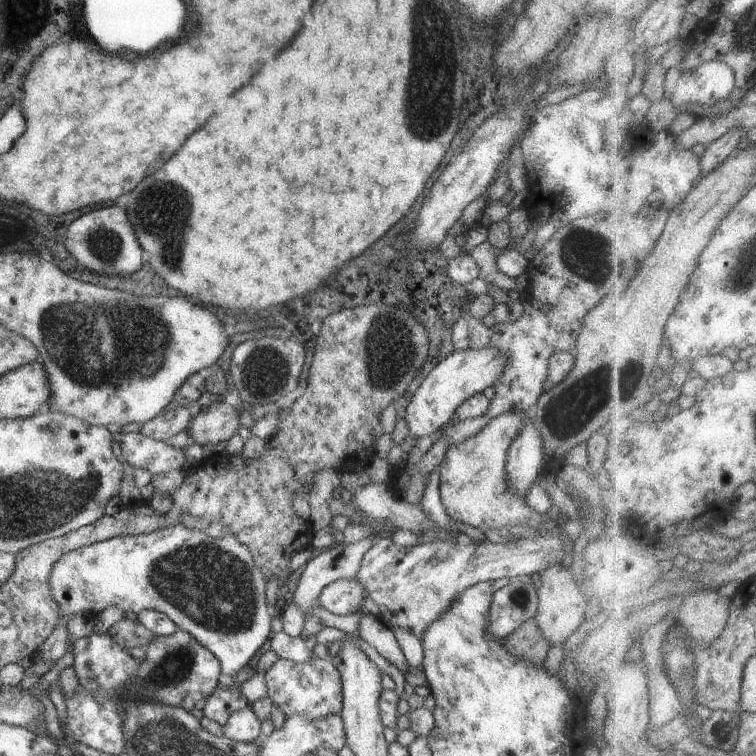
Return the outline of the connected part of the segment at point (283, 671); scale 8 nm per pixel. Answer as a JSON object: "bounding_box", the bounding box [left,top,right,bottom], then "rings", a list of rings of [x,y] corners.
{"bounding_box":[264,657,342,720],"rings":[[[314,657],[312,662],[308,660],[308,662],[300,664],[279,659],[270,670],[266,671],[264,676],[270,700],[276,706],[280,706],[282,712],[287,716],[295,713],[304,718],[308,716],[308,720],[318,720],[328,714],[342,713],[341,675],[336,666],[328,660]]]}

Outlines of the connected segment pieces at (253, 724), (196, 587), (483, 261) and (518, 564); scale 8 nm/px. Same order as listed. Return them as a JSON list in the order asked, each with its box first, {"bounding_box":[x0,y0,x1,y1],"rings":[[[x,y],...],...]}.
[{"bounding_box":[222,706,262,742],"rings":[[[253,706],[238,710],[222,726],[222,737],[235,742],[258,742],[262,740],[261,721]]]},{"bounding_box":[50,524,274,676],"rings":[[[184,524],[160,528],[135,536],[120,536],[94,545],[78,548],[62,556],[50,574],[50,590],[60,606],[59,615],[97,618],[108,606],[117,606],[124,613],[152,610],[166,614],[178,629],[188,632],[204,648],[216,656],[221,675],[234,676],[255,656],[271,636],[274,612],[268,608],[262,570],[256,566],[250,550],[234,536],[214,538],[204,532],[186,528]]]},{"bounding_box":[468,241,516,291],"rings":[[[488,241],[479,244],[471,252],[468,252],[478,265],[478,278],[487,281],[490,284],[505,288],[507,291],[516,288],[514,278],[504,275],[497,267],[498,249]]]},{"bounding_box":[357,531,564,638],"rings":[[[561,531],[541,534],[538,537],[519,540],[509,540],[502,543],[492,543],[484,540],[480,544],[470,544],[469,541],[450,542],[450,540],[434,539],[416,546],[405,547],[395,544],[389,534],[376,536],[372,548],[364,554],[357,580],[364,584],[366,594],[380,610],[380,620],[391,628],[402,627],[412,631],[421,638],[425,628],[432,624],[443,612],[448,610],[453,600],[469,586],[480,581],[495,581],[499,578],[514,578],[514,576],[536,576],[548,565],[564,562],[564,543],[559,539]]]}]

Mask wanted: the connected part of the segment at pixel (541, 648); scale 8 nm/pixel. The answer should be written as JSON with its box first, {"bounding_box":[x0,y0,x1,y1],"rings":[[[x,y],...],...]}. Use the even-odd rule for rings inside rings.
{"bounding_box":[504,619,551,664],"rings":[[[535,619],[523,622],[504,642],[505,647],[519,660],[538,661],[542,664],[551,646]]]}

